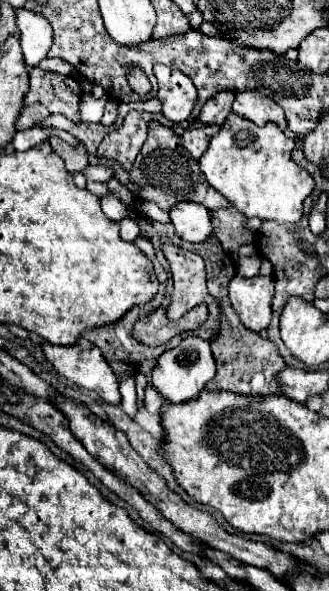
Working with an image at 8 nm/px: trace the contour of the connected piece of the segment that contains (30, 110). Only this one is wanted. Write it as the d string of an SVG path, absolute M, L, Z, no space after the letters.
M32 104L32 106L24 106L20 112L20 118L16 120L16 130L26 130L32 128L34 122L40 122L44 118L48 118L48 110L42 104Z

